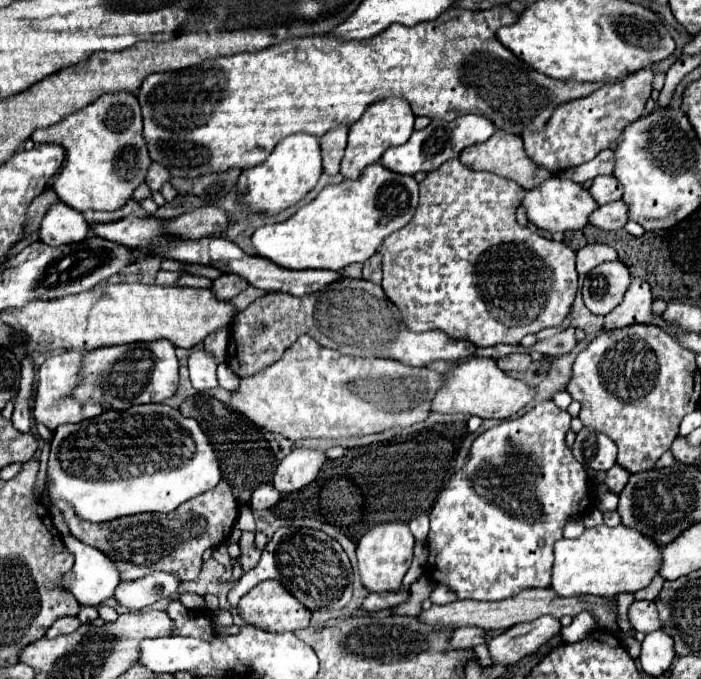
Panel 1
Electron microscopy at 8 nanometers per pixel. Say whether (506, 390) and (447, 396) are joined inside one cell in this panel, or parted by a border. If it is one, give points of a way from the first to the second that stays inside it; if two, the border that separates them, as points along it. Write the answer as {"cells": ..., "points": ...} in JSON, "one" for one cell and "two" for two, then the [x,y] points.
{"cells":"one","points":[[457,394]]}

